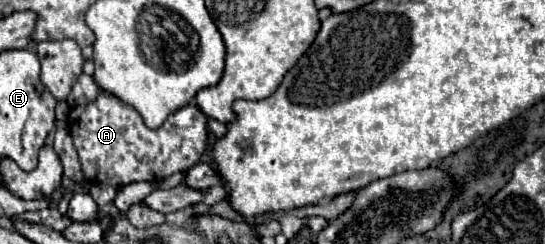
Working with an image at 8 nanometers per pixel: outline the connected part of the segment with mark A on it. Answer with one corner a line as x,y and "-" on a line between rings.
100,91
98,97
86,105
72,107
68,113
68,127
84,177
116,189
136,181
158,183
174,173
188,171
198,163
208,143
206,115
196,105
186,105
174,111
162,127
148,129
132,105
106,91

